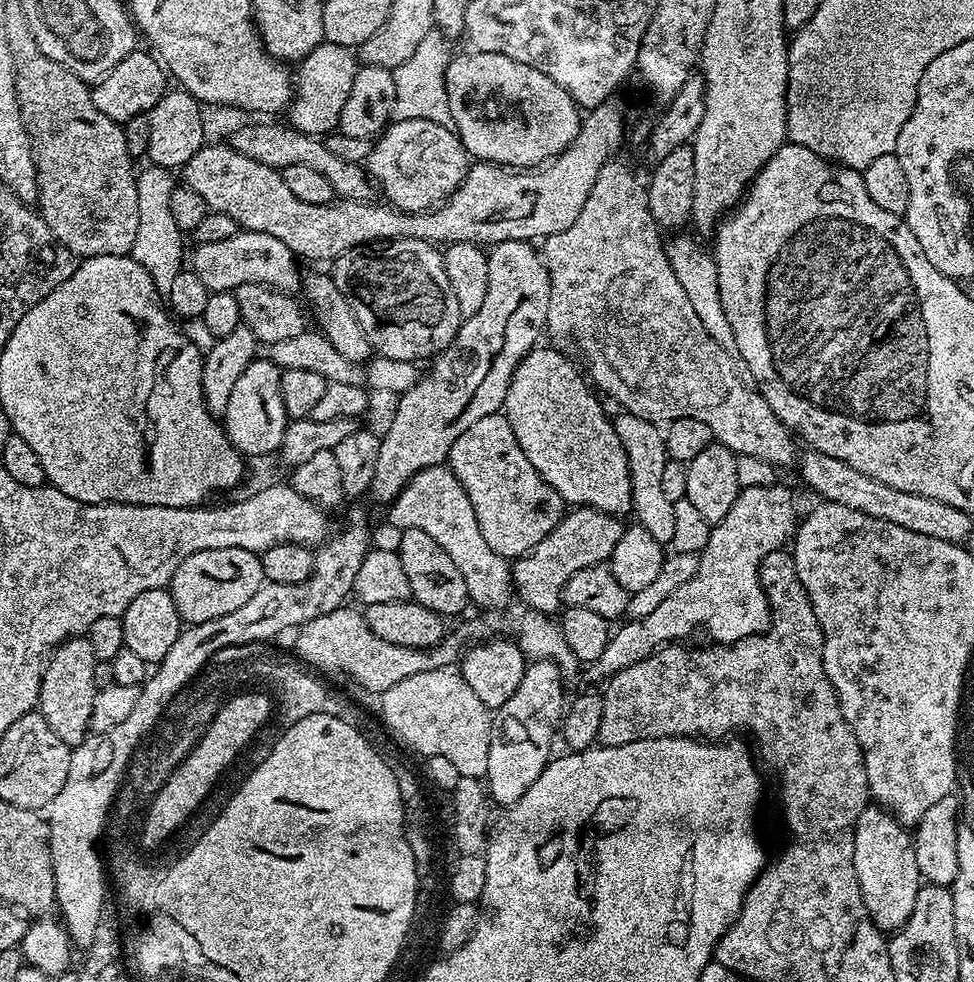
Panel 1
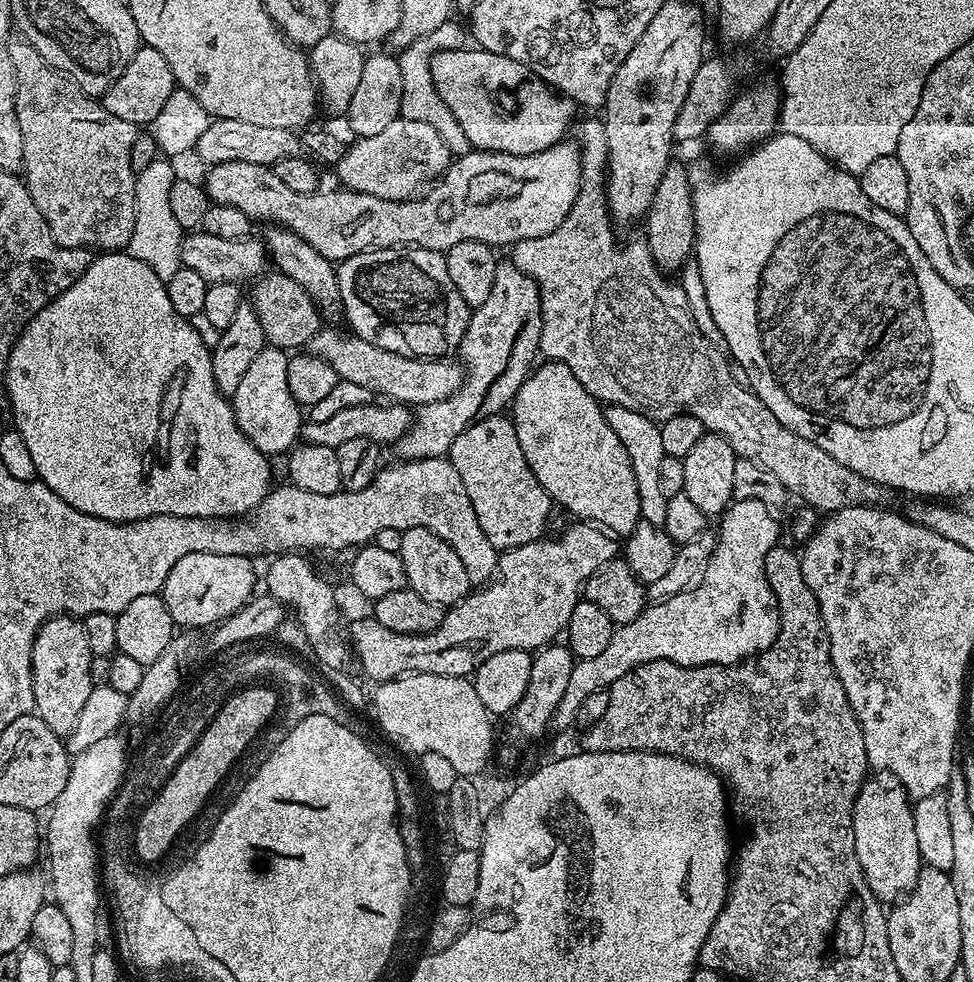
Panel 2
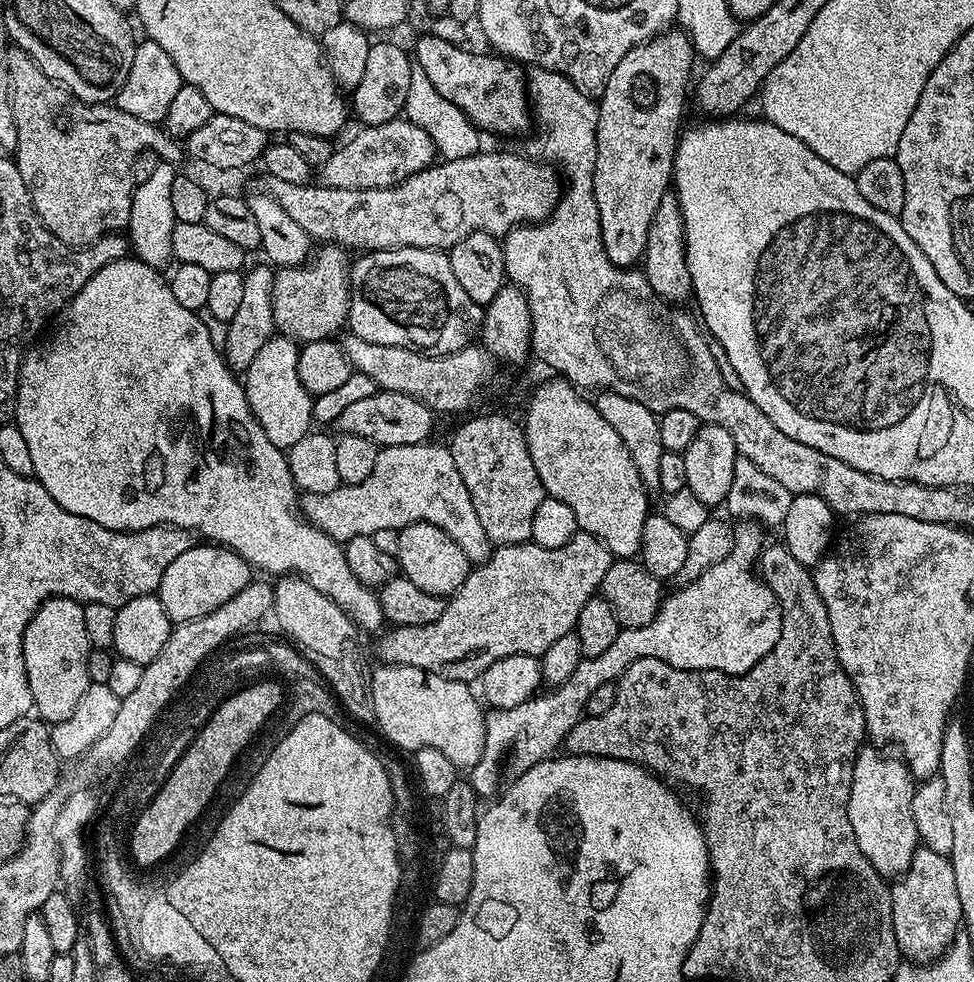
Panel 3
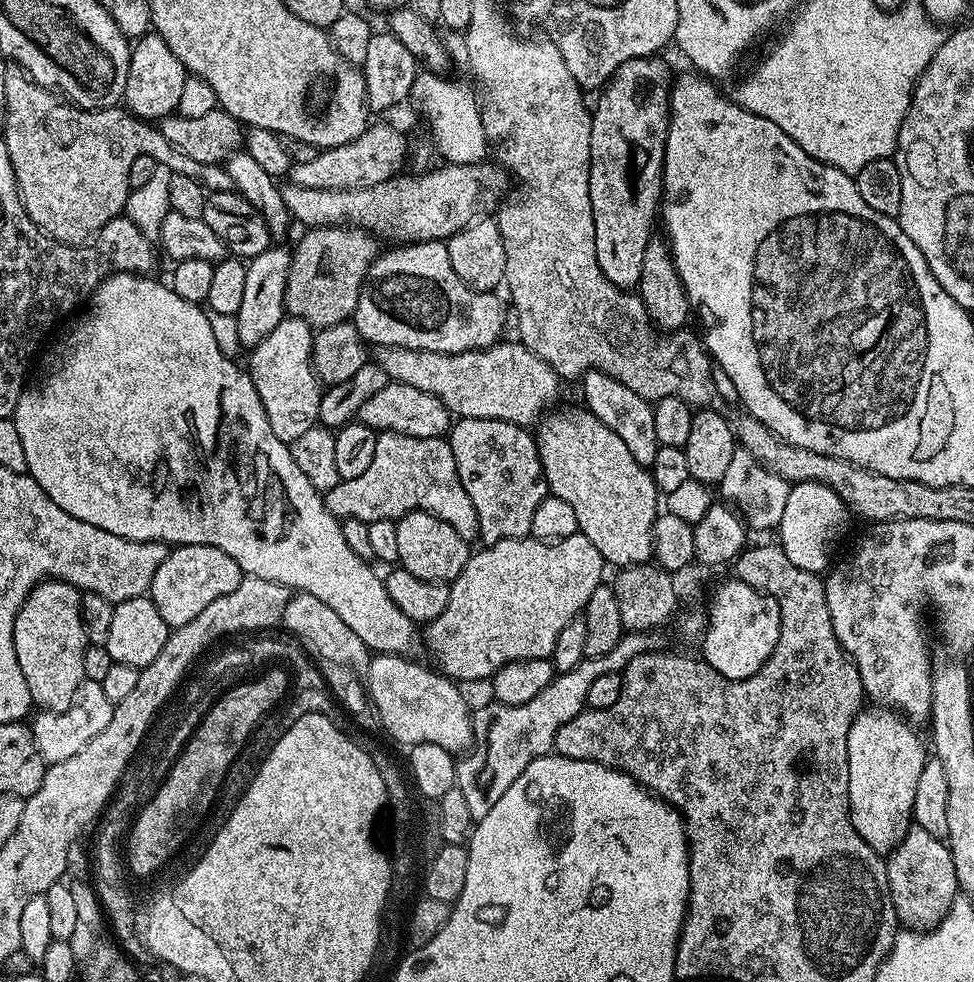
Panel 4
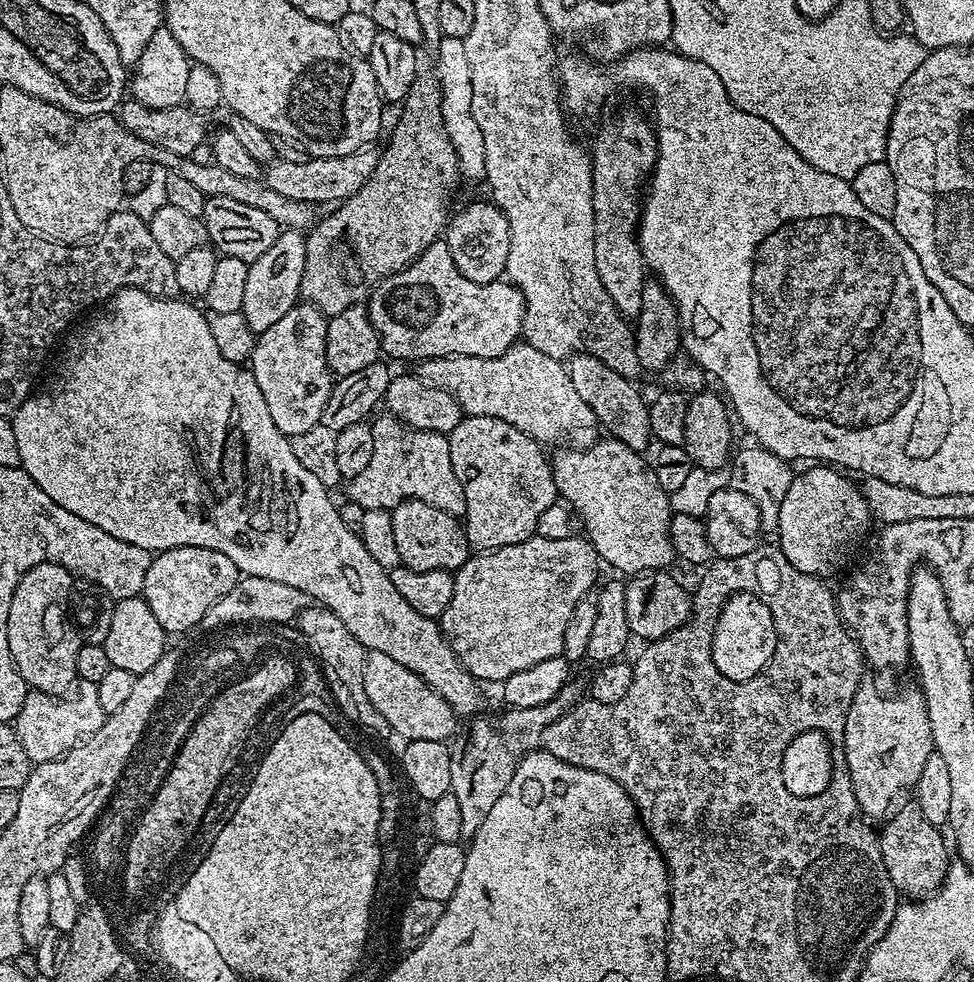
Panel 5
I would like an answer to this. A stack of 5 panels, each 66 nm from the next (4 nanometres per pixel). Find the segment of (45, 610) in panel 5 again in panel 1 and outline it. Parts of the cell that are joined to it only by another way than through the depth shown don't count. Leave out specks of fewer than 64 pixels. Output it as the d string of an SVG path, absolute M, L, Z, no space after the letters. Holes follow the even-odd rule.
M74 636L53 648L48 663L44 665L38 711L46 718L50 730L54 730L54 734L58 734L58 738L70 746L82 743L92 727L94 698L98 691L94 686L96 662L96 655L88 639Z

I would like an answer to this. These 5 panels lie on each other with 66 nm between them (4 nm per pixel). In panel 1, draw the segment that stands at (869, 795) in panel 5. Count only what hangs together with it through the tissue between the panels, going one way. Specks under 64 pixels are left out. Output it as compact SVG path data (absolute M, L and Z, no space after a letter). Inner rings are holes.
M869 806L862 810L854 834L854 870L862 890L862 902L880 931L891 934L900 929L914 910L914 898L922 887L918 858L914 858L914 836L891 812Z

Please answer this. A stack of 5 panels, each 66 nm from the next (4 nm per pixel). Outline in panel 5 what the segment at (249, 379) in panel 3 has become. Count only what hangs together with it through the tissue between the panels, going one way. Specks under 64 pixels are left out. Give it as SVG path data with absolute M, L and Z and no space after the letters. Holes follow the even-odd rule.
M297 302L270 330L259 333L255 337L250 371L254 382L258 382L258 390L262 390L262 398L266 398L266 407L270 409L270 418L274 418L274 426L284 436L289 438L298 434L306 434L316 424L320 423L322 410L326 410L326 398L330 398L334 374L328 369L326 362L326 330L328 317L313 304Z

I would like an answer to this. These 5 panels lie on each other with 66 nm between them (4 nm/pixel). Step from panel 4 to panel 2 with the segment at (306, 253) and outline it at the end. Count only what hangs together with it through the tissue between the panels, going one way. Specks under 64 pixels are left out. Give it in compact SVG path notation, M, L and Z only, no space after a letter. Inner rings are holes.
M279 270L270 272L261 275L251 285L253 288L250 303L252 309L258 314L258 322L262 322L264 339L273 348L303 349L310 344L315 335L321 332L320 309L316 307L315 302L310 298L310 294L306 294L306 290L302 286L298 286L298 282L294 282L292 276L285 276Z

